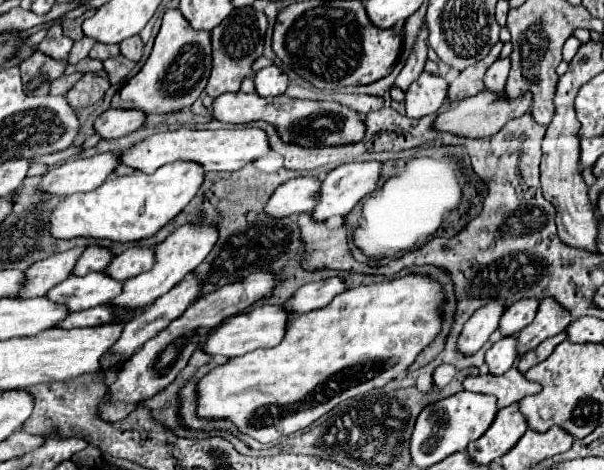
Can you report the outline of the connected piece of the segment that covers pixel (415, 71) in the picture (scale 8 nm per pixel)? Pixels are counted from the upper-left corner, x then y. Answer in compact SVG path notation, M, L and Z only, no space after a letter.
M424 26L422 32L418 34L418 42L416 42L416 46L414 46L414 50L412 50L412 54L410 54L410 58L408 58L408 62L406 62L406 66L402 68L402 72L400 72L398 78L396 78L396 86L398 86L402 92L406 92L408 86L410 86L410 84L422 74L422 70L424 70L426 52L428 52L426 38L428 38L428 28Z

